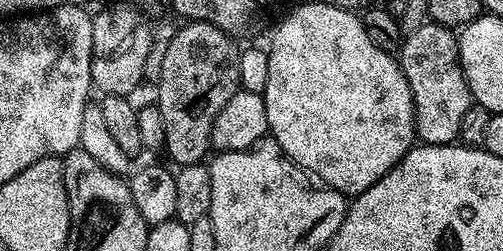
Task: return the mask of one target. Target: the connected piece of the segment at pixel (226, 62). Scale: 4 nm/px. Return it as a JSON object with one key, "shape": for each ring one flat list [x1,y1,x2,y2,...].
{"shape":[[188,21,183,26,170,41,170,49,166,49,158,80,158,106,166,129,164,151,180,167,205,158,203,155,210,151,212,126,218,113,241,90,238,77,241,48,236,47,237,40,212,23]]}

